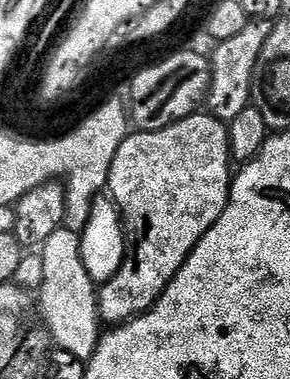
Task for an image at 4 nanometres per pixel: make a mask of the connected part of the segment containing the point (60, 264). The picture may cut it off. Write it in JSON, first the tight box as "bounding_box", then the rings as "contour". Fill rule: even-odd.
{"bounding_box":[35,226,103,362],"contour":[[[67,226],[55,230],[55,234],[51,234],[51,238],[47,238],[47,242],[40,245],[39,255],[43,258],[43,282],[39,289],[41,297],[36,297],[35,304],[39,309],[39,318],[41,314],[40,323],[50,332],[54,345],[60,351],[71,354],[82,362],[87,362],[95,354],[97,342],[103,335],[103,321],[97,307],[99,288],[81,261],[80,246],[81,233],[71,230]]]}

